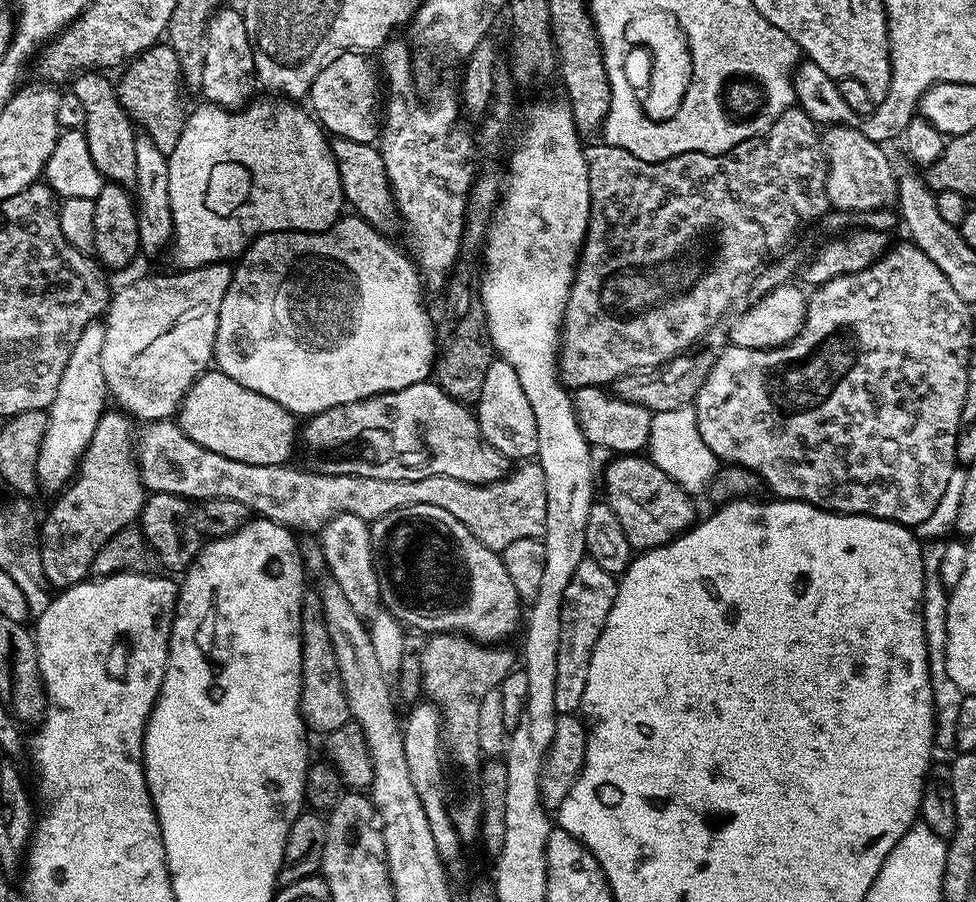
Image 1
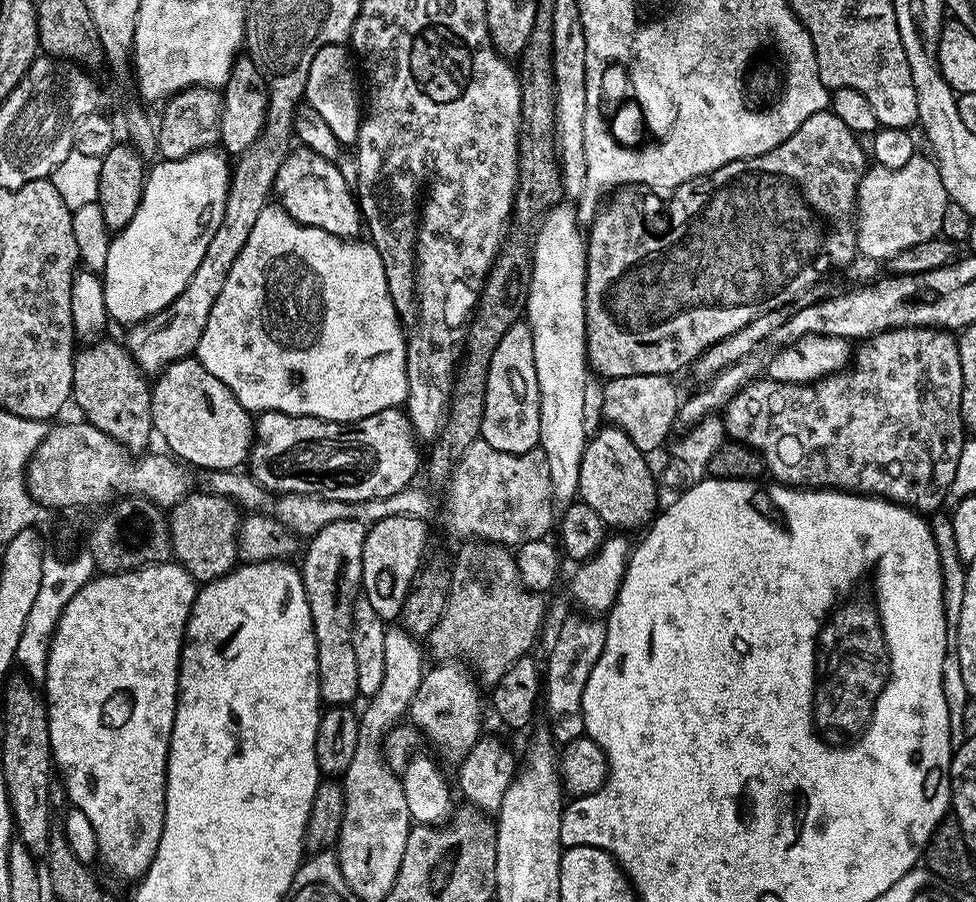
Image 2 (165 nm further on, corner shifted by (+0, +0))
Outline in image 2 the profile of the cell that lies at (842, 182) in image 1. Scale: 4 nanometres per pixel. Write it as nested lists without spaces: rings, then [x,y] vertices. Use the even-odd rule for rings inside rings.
[[[912,156],[910,162],[901,168],[872,166],[861,176],[860,185],[856,188],[856,250],[861,257],[884,262],[893,252],[901,252],[903,248],[918,246],[918,242],[934,240],[940,236],[942,214],[950,201],[942,186],[935,159],[925,156]]]

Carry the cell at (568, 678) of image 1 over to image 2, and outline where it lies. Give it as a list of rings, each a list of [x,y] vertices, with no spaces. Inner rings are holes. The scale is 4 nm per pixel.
[[[600,618],[580,619],[584,620],[568,620],[561,626],[548,652],[548,665],[545,663],[542,668],[542,716],[544,712],[548,719],[546,727],[560,746],[585,735],[582,694],[590,679],[590,670],[594,670],[594,662],[598,662],[606,646],[607,623]]]

